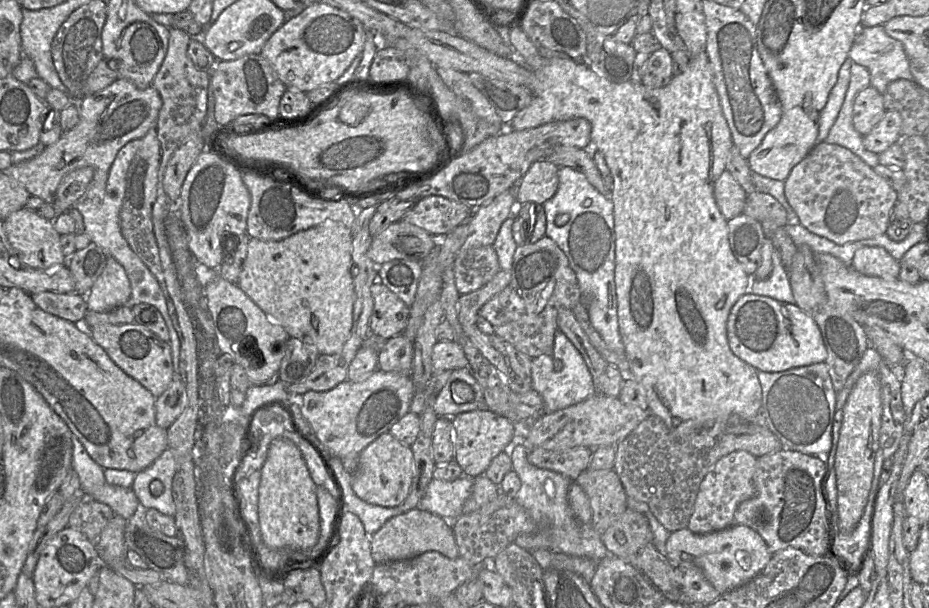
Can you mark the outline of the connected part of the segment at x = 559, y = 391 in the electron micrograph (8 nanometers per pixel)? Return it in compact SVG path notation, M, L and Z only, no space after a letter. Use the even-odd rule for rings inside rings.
M559 329L554 336L554 347L550 354L542 354L531 359L532 389L543 400L544 414L550 414L557 410L572 406L593 395L596 390L592 375L580 352ZM554 359L561 360L564 364L560 371L554 370Z

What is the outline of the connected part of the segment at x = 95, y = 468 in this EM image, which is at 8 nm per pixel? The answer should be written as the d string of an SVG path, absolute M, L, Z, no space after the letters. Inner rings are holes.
M73 434L72 444L72 469L78 475L82 491L110 506L115 515L126 520L130 518L140 505L133 489L109 484L104 476L104 468L90 457Z

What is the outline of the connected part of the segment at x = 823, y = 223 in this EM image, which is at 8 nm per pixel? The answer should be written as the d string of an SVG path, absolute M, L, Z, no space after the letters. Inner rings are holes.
M817 143L790 172L784 182L785 195L798 222L810 232L844 245L886 234L897 192L849 149L837 144Z

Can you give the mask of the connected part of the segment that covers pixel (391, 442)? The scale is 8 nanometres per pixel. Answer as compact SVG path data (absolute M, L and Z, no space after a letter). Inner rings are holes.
M385 432L359 454L358 467L352 474L352 488L355 494L367 503L396 507L408 496L413 474L414 461L411 447L398 441L389 432Z

